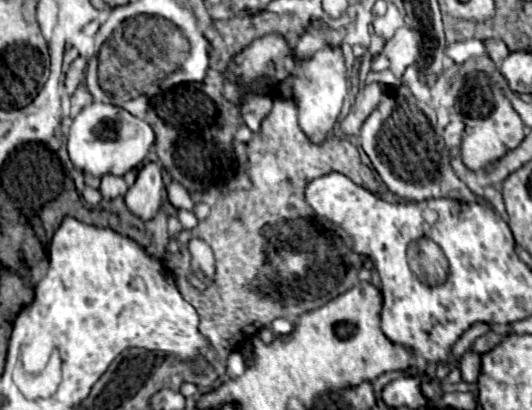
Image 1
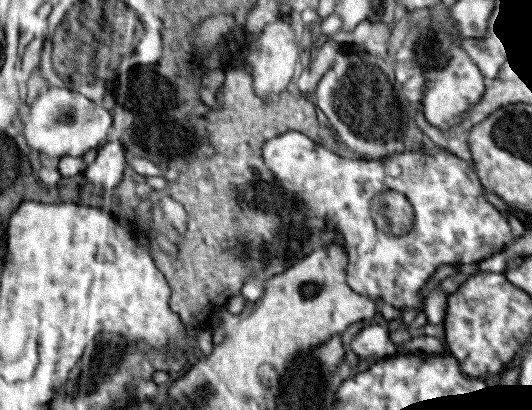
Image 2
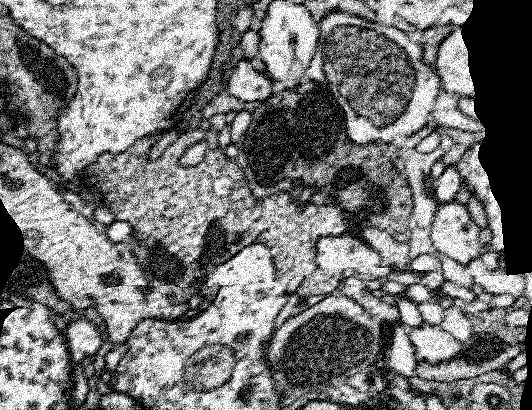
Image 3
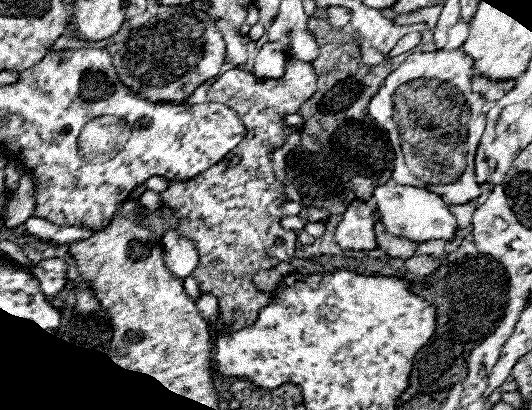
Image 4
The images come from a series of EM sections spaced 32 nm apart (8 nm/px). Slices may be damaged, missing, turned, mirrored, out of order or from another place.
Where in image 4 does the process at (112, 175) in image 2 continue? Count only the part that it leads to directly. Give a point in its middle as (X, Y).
(353, 232)

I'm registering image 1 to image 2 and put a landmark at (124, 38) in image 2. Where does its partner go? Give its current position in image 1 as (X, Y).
(171, 56)

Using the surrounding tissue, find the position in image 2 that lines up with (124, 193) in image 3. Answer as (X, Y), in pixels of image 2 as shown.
(212, 284)

